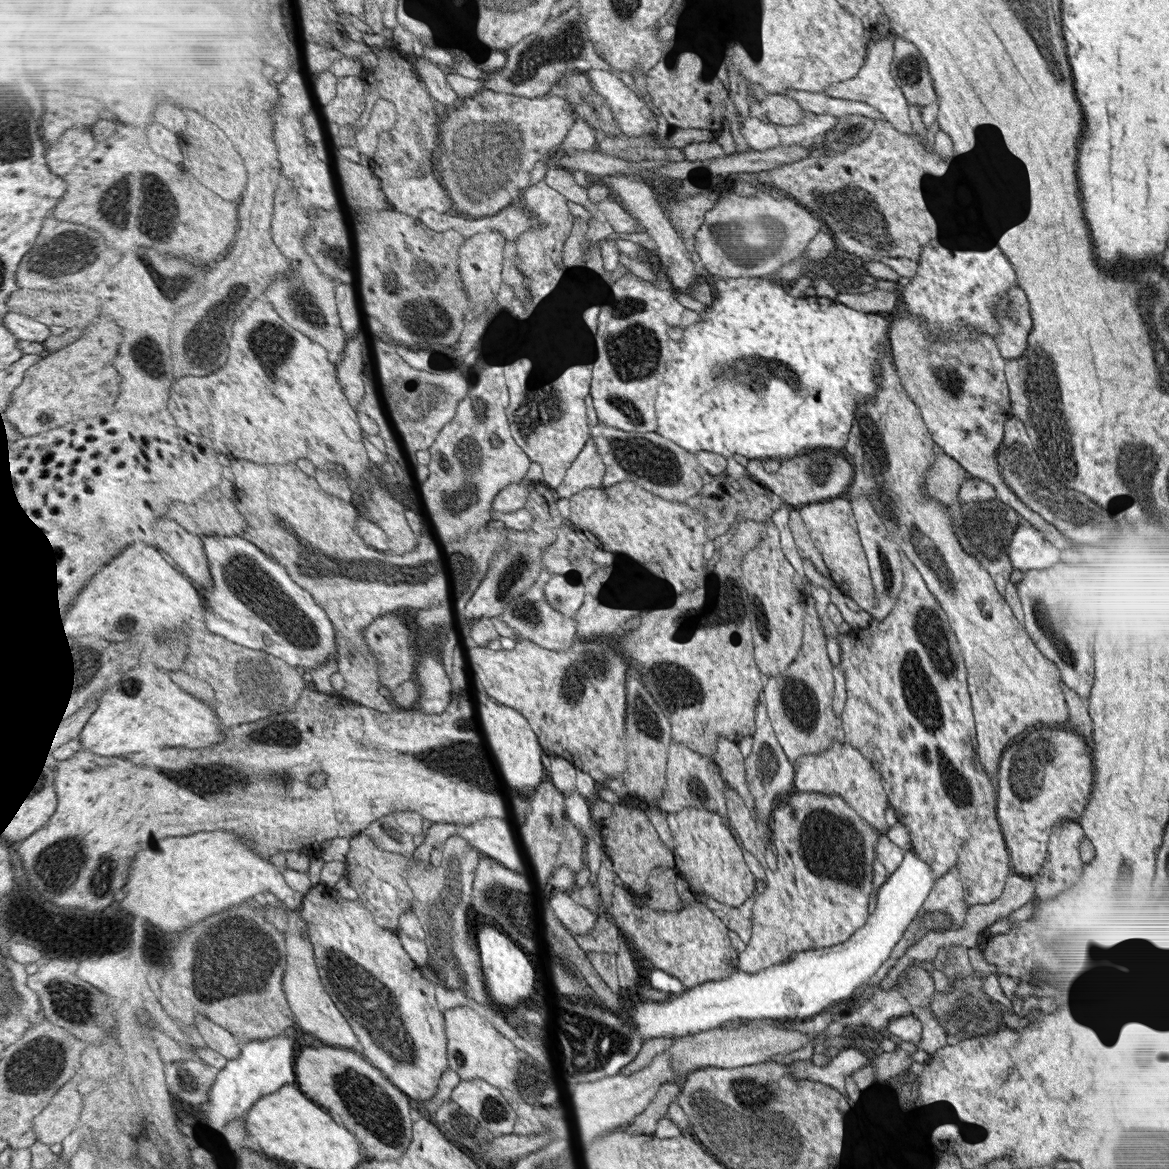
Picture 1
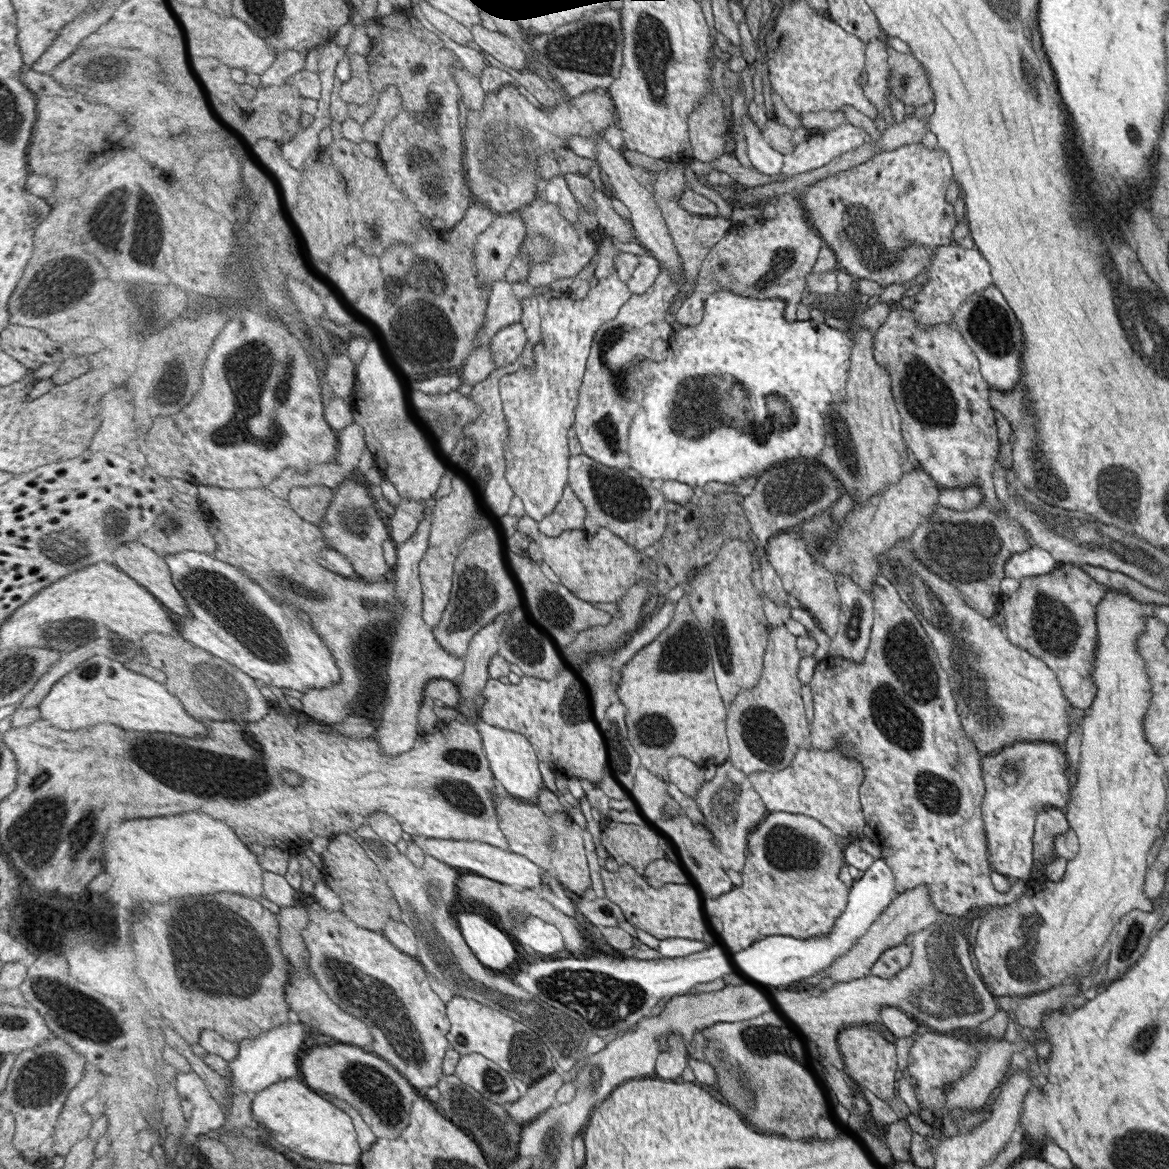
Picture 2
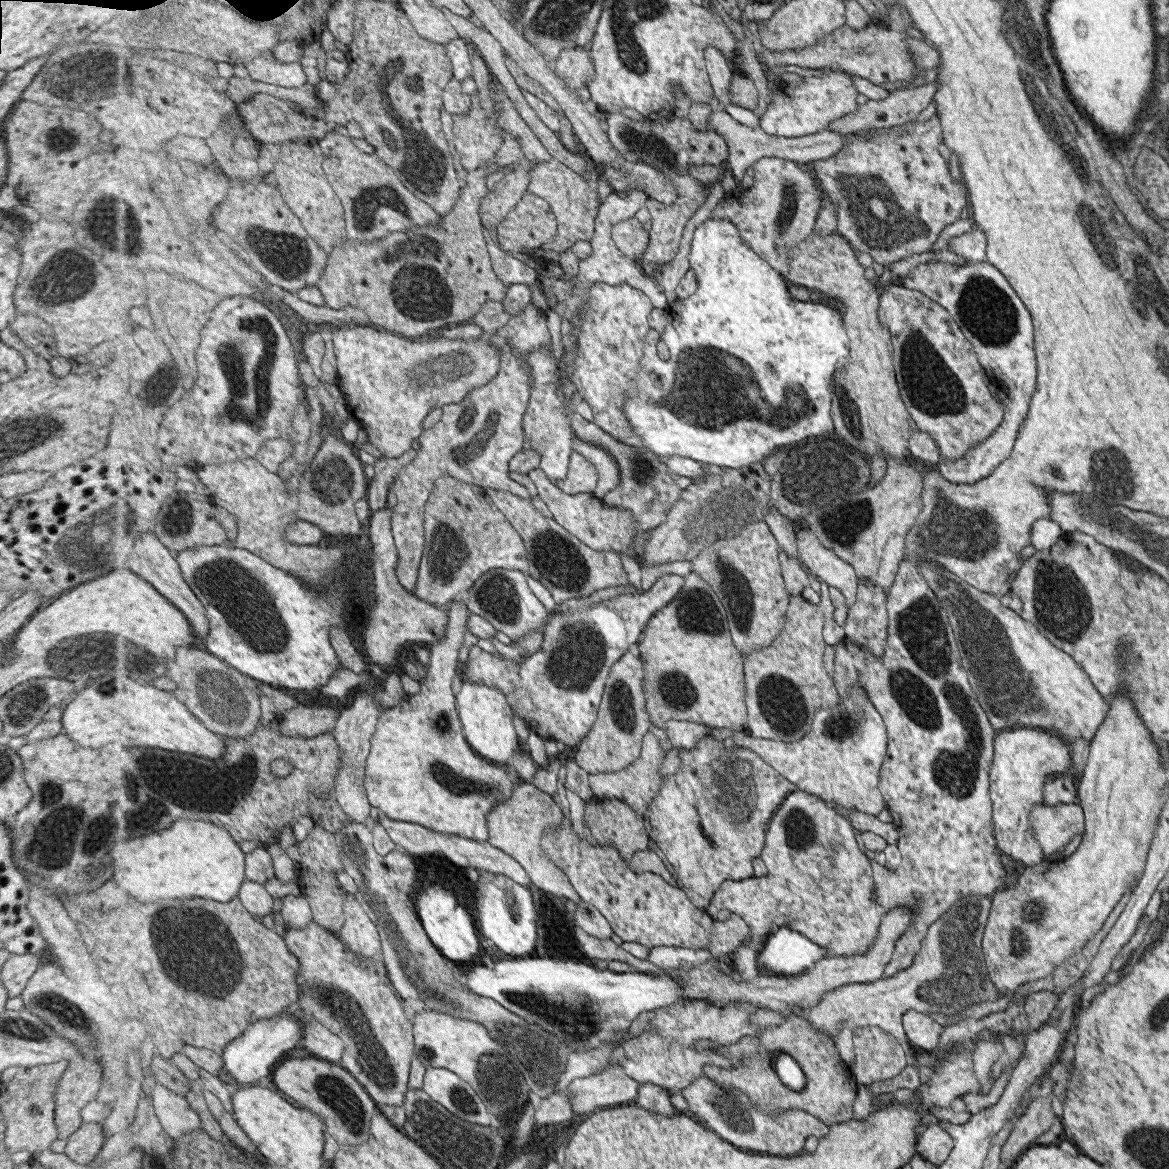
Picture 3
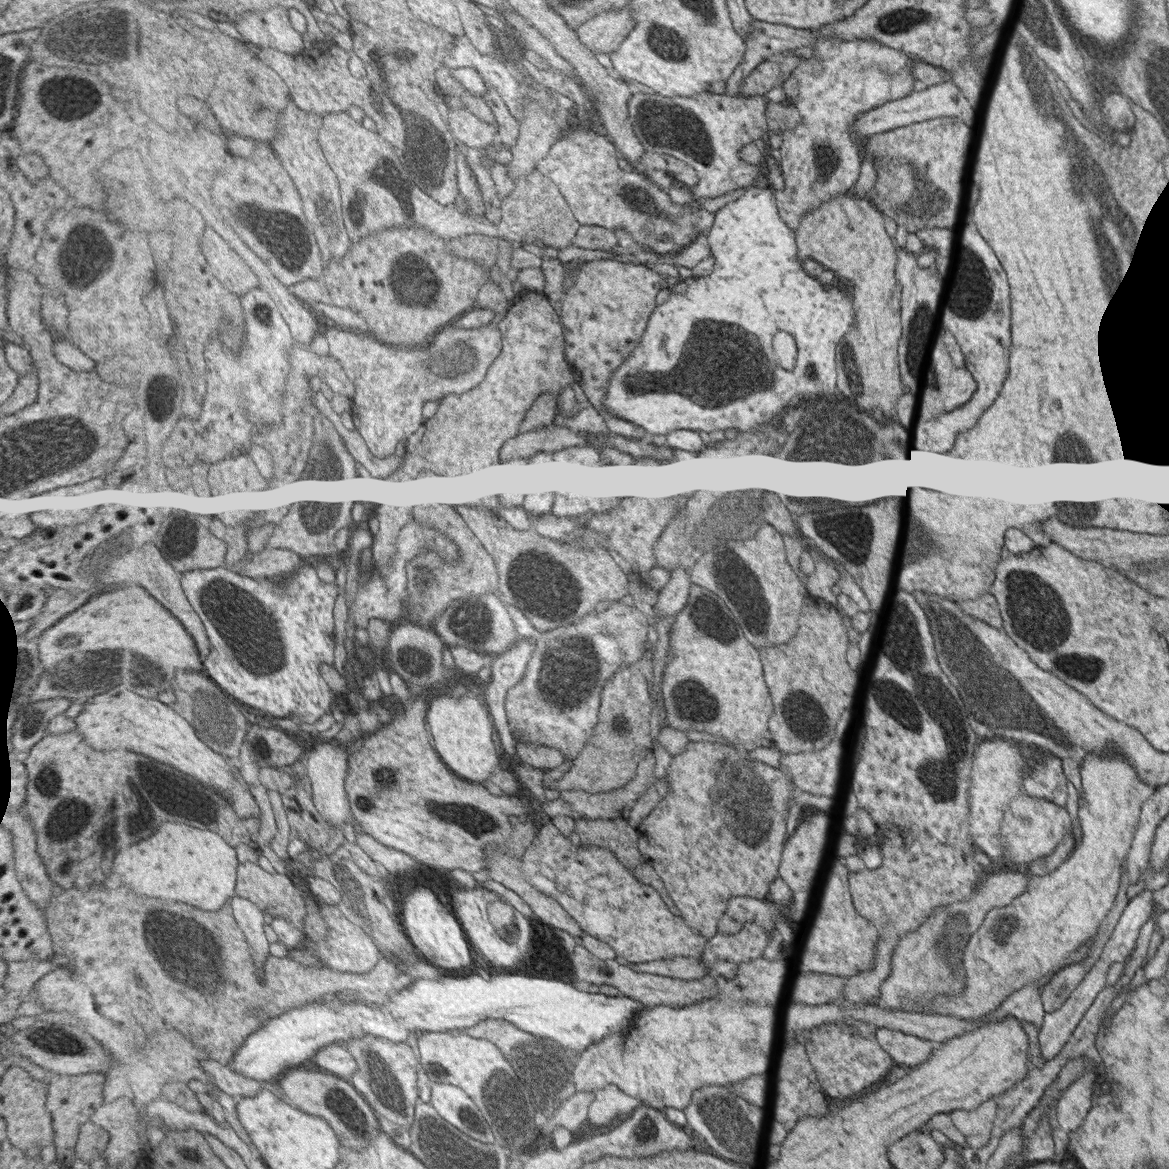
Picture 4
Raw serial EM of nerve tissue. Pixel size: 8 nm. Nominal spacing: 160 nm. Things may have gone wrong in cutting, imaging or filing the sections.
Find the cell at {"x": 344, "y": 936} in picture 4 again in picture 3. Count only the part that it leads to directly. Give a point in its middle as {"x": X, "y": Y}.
{"x": 364, "y": 937}

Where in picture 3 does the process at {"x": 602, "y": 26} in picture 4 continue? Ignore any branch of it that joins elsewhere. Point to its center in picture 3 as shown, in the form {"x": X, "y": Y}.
{"x": 575, "y": 67}

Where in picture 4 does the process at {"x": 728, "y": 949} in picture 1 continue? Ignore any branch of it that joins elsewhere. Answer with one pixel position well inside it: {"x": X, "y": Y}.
{"x": 596, "y": 888}

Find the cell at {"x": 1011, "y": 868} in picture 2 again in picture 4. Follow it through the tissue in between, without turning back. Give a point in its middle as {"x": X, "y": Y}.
{"x": 998, "y": 766}

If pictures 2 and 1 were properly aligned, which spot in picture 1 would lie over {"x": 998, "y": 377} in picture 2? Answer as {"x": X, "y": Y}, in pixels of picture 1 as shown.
{"x": 1006, "y": 357}

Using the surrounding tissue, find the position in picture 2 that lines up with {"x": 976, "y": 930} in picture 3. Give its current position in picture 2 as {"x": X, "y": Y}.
{"x": 955, "y": 939}

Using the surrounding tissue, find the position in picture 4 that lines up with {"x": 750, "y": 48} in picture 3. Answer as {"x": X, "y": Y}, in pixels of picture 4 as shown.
{"x": 795, "y": 32}

